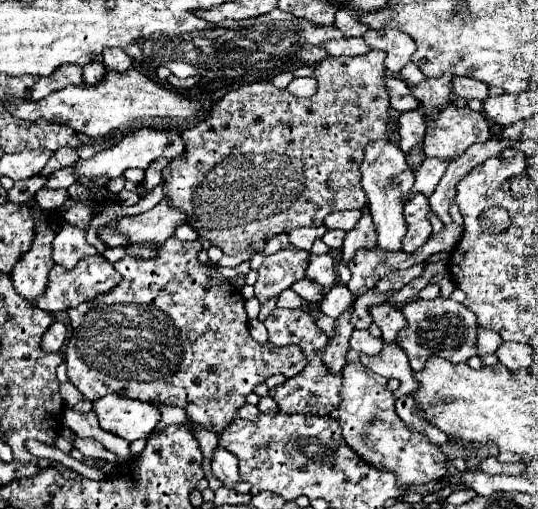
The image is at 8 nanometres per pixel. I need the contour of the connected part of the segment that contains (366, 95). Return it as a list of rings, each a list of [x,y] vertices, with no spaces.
[[[369,51],[367,55],[361,57],[329,57],[325,59],[317,69],[317,93],[313,97],[299,99],[287,89],[275,87],[271,81],[257,81],[251,85],[241,85],[239,89],[229,91],[211,111],[211,117],[195,123],[195,127],[185,129],[181,133],[185,151],[181,157],[171,159],[169,165],[163,169],[163,189],[165,189],[165,199],[169,201],[171,207],[187,213],[187,221],[195,223],[195,233],[209,241],[211,245],[219,247],[225,255],[239,255],[247,251],[249,247],[255,249],[255,253],[263,253],[267,241],[279,233],[289,233],[297,227],[319,227],[323,225],[325,217],[331,211],[341,211],[341,209],[363,209],[367,205],[367,199],[363,195],[361,183],[359,183],[359,165],[363,161],[363,149],[365,145],[373,141],[387,141],[389,139],[389,91],[385,85],[385,53],[383,51]]]

